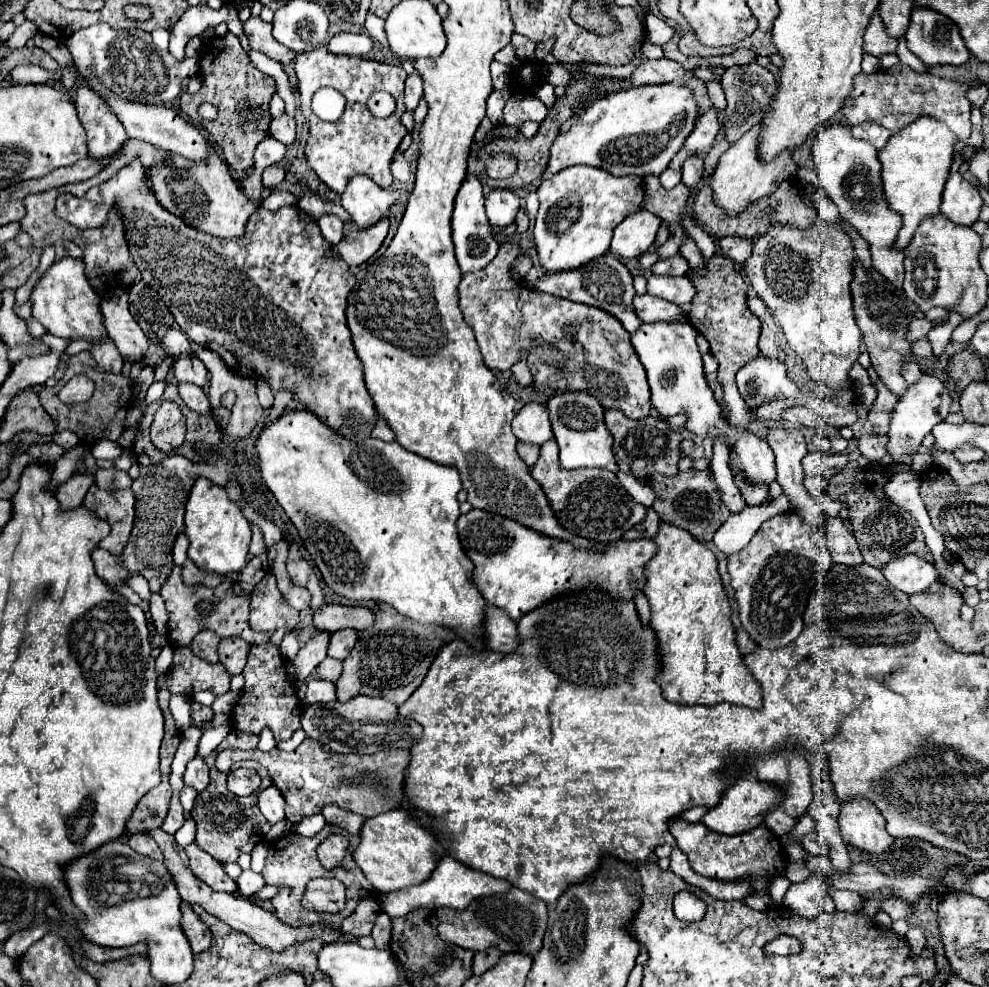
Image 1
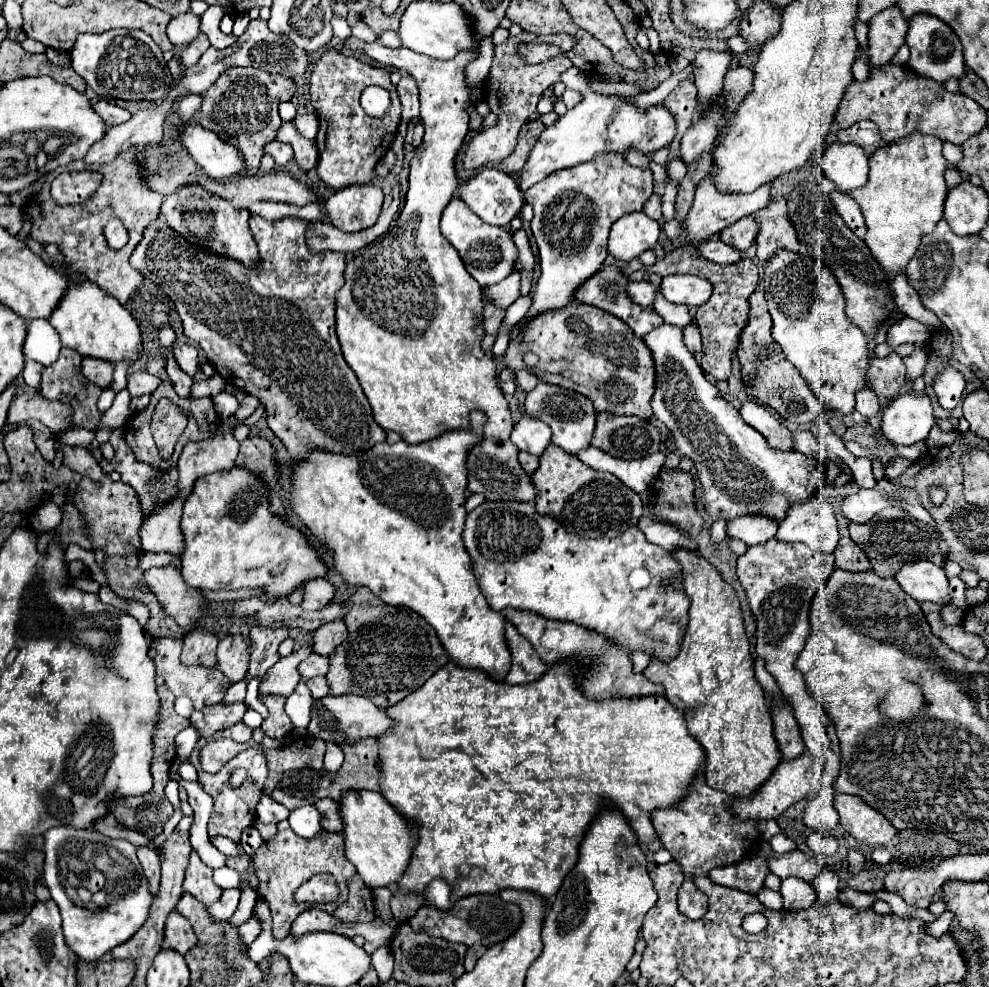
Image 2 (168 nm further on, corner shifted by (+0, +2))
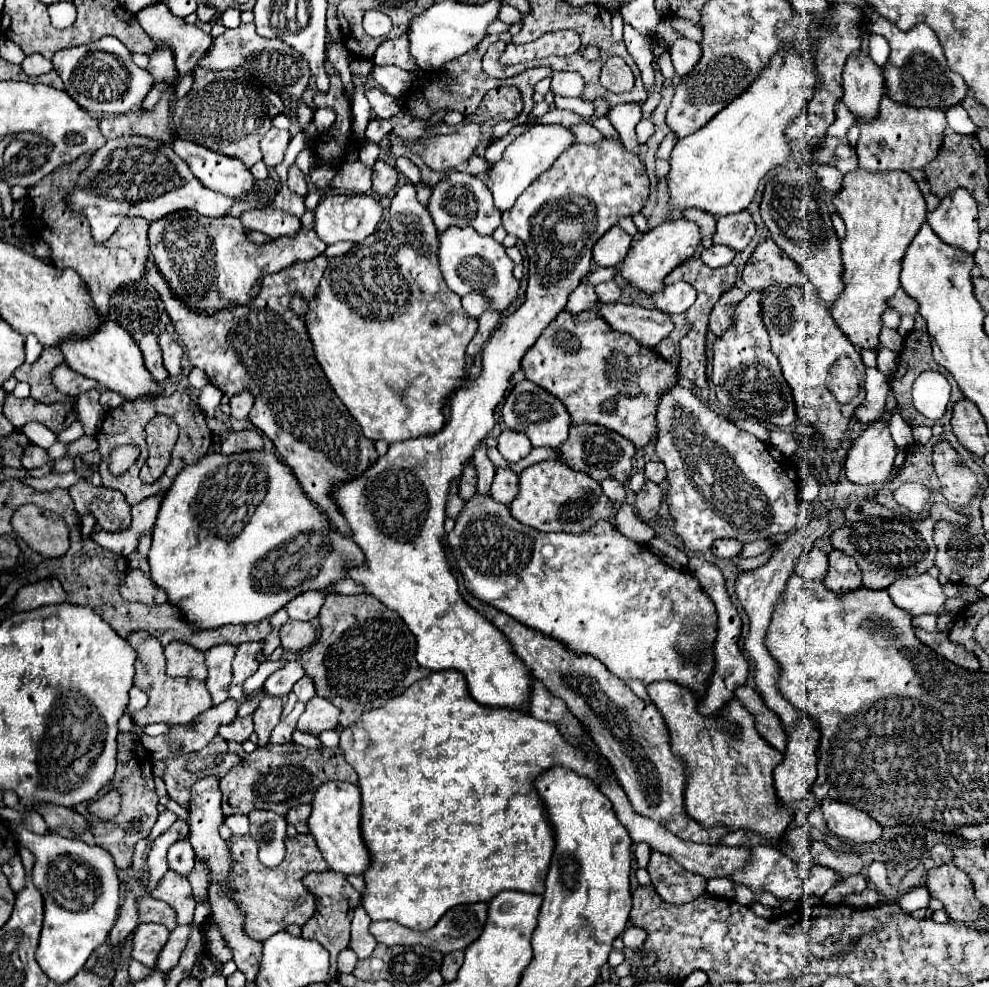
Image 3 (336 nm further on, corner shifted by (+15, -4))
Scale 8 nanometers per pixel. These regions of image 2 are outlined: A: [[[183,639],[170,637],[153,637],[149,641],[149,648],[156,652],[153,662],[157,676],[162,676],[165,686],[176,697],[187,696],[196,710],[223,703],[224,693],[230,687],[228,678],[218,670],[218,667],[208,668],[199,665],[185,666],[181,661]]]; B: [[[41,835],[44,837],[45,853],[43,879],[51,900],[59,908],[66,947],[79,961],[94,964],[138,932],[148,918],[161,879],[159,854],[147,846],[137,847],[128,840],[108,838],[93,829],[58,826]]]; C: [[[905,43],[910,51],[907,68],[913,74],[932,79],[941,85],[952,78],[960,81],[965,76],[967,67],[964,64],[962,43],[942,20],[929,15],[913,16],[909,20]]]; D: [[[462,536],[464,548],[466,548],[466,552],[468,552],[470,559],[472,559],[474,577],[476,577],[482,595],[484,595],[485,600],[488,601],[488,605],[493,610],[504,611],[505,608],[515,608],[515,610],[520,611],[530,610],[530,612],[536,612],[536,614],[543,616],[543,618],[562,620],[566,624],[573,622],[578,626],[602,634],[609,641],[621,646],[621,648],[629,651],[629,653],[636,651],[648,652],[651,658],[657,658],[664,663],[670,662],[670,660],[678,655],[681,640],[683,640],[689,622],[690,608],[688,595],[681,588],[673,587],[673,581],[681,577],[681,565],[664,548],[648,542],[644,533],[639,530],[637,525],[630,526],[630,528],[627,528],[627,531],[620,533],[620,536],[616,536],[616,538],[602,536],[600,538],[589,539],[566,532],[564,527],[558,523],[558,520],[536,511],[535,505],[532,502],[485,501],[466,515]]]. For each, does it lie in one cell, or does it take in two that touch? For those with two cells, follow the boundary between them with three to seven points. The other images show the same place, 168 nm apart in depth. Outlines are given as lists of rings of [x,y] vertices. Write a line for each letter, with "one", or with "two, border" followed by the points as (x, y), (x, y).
A: one
B: two, border (137, 847), (136, 857), (143, 876), (147, 880), (147, 890), (153, 897)
C: one
D: one

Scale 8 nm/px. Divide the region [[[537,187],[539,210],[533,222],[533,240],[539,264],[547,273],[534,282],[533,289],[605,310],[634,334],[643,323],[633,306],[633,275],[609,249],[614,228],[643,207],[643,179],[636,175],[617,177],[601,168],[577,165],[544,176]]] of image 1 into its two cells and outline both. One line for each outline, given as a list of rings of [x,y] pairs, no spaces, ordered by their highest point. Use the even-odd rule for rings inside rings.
[[[569,166],[537,184],[539,210],[533,222],[533,240],[539,264],[547,273],[571,270],[609,253],[614,228],[643,207],[645,185],[636,175],[617,177],[593,166]]]
[[[605,253],[582,266],[571,268],[571,270],[545,273],[534,282],[533,289],[571,302],[589,304],[605,310],[608,314],[618,318],[622,326],[632,335],[643,323],[634,310],[633,301],[636,294],[632,285],[633,275],[628,269],[619,257]]]

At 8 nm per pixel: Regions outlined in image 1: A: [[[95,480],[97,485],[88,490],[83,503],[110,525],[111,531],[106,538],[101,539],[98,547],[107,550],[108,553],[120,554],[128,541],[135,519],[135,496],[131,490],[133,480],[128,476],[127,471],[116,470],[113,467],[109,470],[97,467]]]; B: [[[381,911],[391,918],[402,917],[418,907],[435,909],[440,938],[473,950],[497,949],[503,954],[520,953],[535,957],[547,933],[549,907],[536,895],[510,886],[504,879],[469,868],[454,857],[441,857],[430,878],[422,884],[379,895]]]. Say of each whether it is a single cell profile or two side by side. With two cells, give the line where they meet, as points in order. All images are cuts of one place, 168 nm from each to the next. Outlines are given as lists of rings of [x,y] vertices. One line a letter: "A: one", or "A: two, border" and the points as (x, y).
A: two, border (97, 484), (102, 489), (107, 490), (130, 489)
B: two, border (510, 886), (498, 895), (478, 896), (461, 909), (447, 906), (440, 906), (435, 909)

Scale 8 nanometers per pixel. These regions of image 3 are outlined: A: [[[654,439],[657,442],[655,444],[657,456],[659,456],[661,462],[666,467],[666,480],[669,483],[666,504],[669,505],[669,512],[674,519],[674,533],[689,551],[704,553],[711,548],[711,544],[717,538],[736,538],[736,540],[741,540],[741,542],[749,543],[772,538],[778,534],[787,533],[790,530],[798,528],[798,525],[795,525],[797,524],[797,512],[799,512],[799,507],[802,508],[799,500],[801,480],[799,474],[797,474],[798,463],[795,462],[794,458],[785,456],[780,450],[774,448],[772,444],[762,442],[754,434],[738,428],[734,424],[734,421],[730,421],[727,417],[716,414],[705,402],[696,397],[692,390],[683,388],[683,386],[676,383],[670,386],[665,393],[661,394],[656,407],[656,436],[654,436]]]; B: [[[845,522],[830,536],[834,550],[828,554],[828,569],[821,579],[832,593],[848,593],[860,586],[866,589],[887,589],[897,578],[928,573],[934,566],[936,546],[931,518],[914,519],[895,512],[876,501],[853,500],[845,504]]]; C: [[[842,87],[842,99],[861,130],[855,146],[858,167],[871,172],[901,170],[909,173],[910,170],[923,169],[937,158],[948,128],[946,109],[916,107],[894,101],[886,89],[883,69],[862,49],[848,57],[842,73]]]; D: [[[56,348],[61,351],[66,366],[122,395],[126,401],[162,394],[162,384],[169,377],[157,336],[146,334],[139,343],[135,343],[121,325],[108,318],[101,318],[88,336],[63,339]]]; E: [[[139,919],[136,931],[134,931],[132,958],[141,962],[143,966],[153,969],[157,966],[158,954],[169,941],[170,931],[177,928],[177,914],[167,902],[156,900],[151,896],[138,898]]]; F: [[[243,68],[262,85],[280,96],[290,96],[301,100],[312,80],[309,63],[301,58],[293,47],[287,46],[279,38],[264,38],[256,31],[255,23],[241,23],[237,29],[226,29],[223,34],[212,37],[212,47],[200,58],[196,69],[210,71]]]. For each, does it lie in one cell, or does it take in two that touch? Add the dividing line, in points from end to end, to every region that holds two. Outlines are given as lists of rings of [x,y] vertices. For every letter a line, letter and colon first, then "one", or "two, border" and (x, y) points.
A: one
B: two, border (834, 549), (844, 552), (853, 559), (860, 570), (862, 584)
C: two, border (885, 88), (876, 115), (871, 118), (859, 118), (857, 120)
D: two, border (138, 343), (144, 366), (161, 384)
E: two, border (138, 924), (157, 922), (161, 923), (169, 931)
F: one

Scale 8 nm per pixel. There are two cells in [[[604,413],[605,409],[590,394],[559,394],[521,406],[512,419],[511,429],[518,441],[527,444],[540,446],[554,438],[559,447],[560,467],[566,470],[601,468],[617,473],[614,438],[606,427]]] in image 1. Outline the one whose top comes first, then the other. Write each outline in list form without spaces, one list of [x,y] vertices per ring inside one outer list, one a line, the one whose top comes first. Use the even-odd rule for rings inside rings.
[[[565,393],[546,398],[552,423],[553,438],[559,447],[560,467],[566,470],[601,468],[619,472],[614,438],[606,427],[605,409],[596,398],[585,393]]]
[[[546,400],[532,401],[521,406],[511,422],[511,429],[520,442],[545,444],[553,438],[552,423]]]

